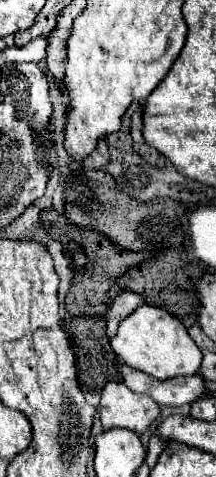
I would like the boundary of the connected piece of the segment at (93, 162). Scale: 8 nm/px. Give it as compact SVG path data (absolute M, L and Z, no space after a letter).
M98 140L98 144L92 150L92 154L86 156L86 162L92 168L102 168L108 162L108 144L104 140Z

